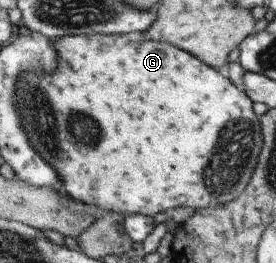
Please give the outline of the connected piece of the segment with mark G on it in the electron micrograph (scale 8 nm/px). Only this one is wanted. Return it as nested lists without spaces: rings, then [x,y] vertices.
[[[91,34],[65,37],[51,40],[58,53],[58,64],[54,72],[43,68],[33,68],[23,72],[16,81],[17,107],[22,119],[23,129],[27,132],[34,148],[49,161],[59,175],[63,177],[62,189],[77,201],[97,206],[103,214],[108,212],[143,214],[169,213],[177,207],[197,207],[210,210],[228,205],[244,191],[248,181],[252,179],[251,171],[255,171],[259,157],[259,131],[257,119],[251,111],[251,99],[233,81],[221,75],[217,68],[201,61],[199,57],[169,42],[151,40],[133,34]]]

